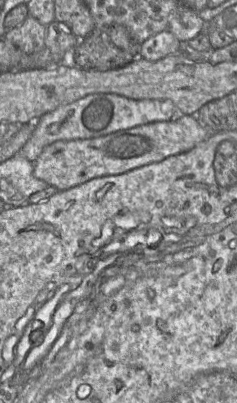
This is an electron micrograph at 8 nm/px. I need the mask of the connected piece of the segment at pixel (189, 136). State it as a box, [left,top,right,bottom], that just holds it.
[33,115,210,191]

